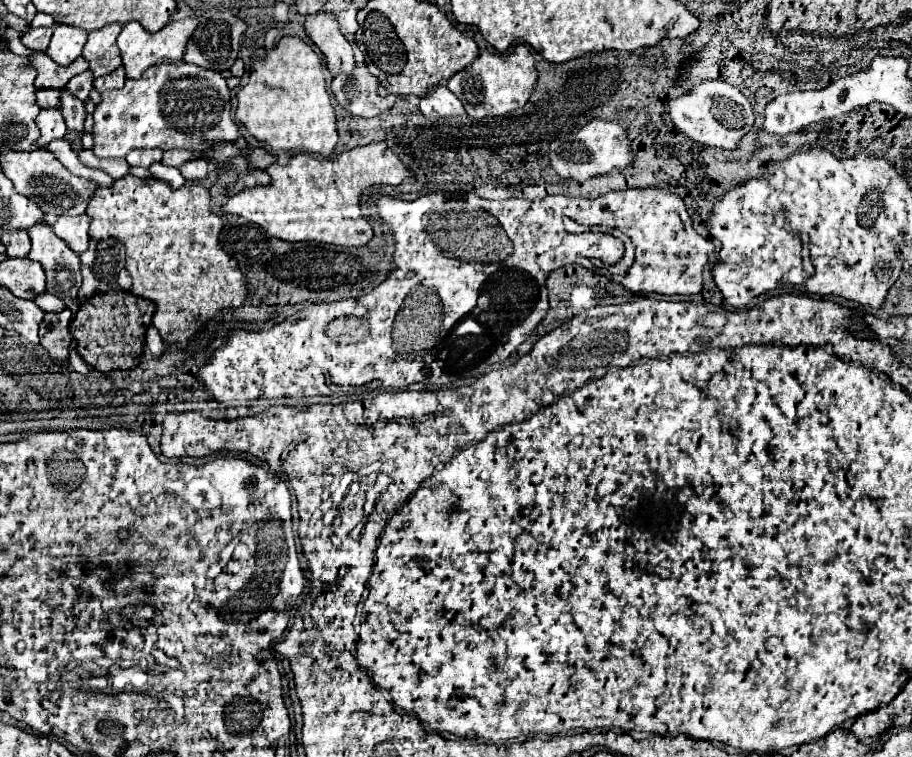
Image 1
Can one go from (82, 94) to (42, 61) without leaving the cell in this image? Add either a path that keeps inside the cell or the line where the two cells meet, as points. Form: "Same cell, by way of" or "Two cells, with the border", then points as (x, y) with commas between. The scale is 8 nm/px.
Two cells, with the border (66, 87), (69, 80), (72, 80), (77, 74), (82, 74), (85, 70), (88, 70)

